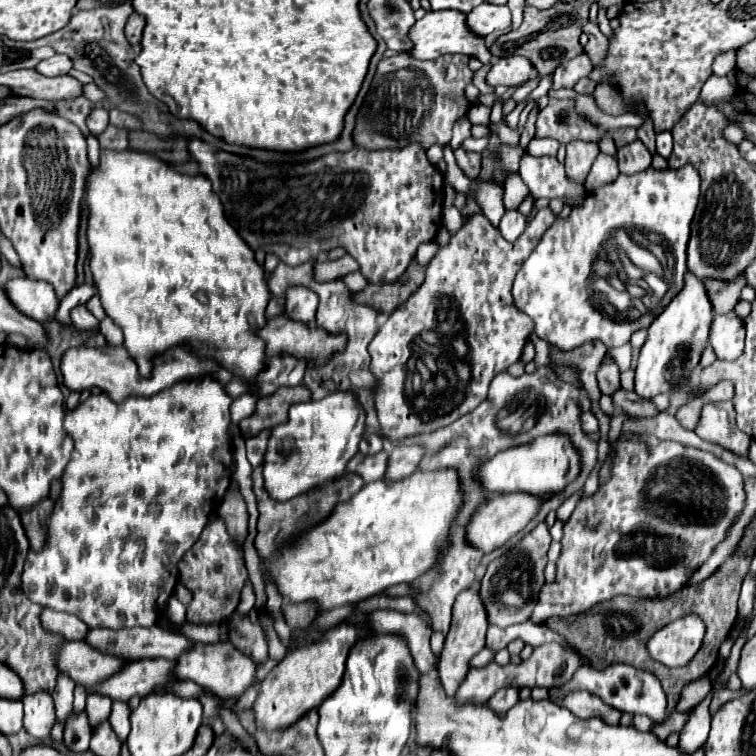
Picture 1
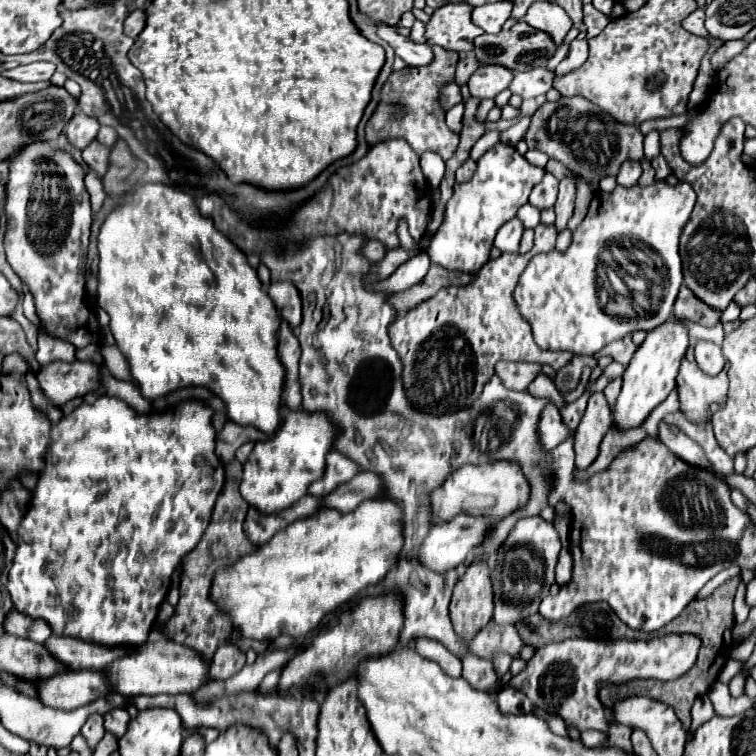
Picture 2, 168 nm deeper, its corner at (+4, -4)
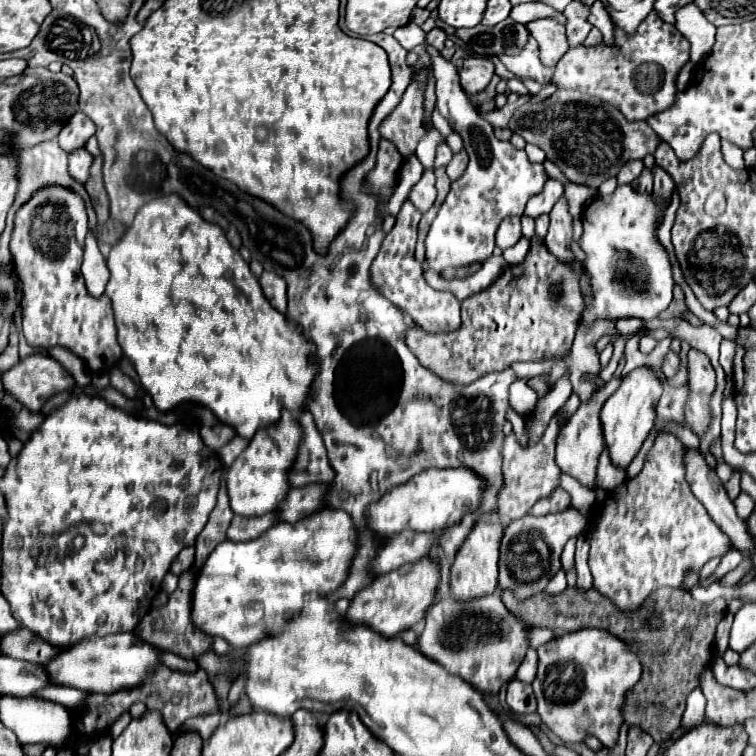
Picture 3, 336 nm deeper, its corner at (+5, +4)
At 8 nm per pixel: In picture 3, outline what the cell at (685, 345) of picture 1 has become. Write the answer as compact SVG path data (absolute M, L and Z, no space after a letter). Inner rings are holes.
M637 368L627 378L623 378L619 390L609 396L609 400L603 404L599 412L601 428L603 428L603 440L609 450L611 464L617 468L627 470L631 460L637 456L641 444L649 436L649 430L655 424L655 406L659 402L659 396L663 392L661 380L655 376L649 368Z

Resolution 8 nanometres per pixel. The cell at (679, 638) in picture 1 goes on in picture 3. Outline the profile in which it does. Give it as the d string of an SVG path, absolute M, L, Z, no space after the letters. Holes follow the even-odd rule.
M579 630L551 640L539 648L539 672L533 682L533 692L539 704L539 716L543 724L557 734L563 742L583 742L585 736L595 736L605 748L613 748L619 738L623 724L621 708L625 694L639 682L641 664L637 654L629 652L627 646L605 630Z

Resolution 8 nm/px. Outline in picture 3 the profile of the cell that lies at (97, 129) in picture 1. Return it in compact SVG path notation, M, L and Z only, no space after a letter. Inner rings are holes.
M83 112L73 114L73 118L69 118L69 122L63 126L63 130L57 136L59 146L65 152L73 152L79 150L87 144L87 140L95 134L95 124L93 120L89 120Z

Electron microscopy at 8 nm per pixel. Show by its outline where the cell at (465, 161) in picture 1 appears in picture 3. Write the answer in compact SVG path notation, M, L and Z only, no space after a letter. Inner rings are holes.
M461 150L461 152L457 152L457 154L453 154L453 160L447 164L447 176L449 176L449 180L457 180L461 174L463 174L463 170L467 168L467 162L469 162L469 158L465 156L465 152Z

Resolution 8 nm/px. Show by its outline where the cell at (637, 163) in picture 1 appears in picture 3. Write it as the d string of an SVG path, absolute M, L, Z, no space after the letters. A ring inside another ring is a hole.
M631 160L621 168L621 172L617 176L617 182L619 184L631 184L635 178L641 176L641 172L643 172L643 162L641 160Z

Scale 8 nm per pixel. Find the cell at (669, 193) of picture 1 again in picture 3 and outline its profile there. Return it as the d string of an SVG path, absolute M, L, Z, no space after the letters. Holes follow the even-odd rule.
M629 184L617 186L613 196L599 196L583 216L583 238L581 248L587 254L587 272L593 286L593 304L585 306L581 320L617 320L617 318L641 318L651 320L659 316L671 302L673 296L673 276L671 262L657 240L655 220L661 216L655 198L651 194L641 194ZM625 280L641 280L641 288L629 286L621 288Z

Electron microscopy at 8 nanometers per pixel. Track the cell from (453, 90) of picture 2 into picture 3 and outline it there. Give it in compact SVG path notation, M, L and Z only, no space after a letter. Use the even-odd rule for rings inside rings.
M433 46L427 50L431 54L437 80L437 110L449 122L451 130L463 138L463 148L469 154L469 164L463 176L451 184L451 190L425 240L429 268L441 272L449 266L461 268L487 260L493 254L495 232L501 220L523 214L527 200L543 190L547 172L541 164L529 162L525 150L517 150L511 142L495 138L491 124L479 116L469 96L461 90L457 82L457 68L441 58Z

